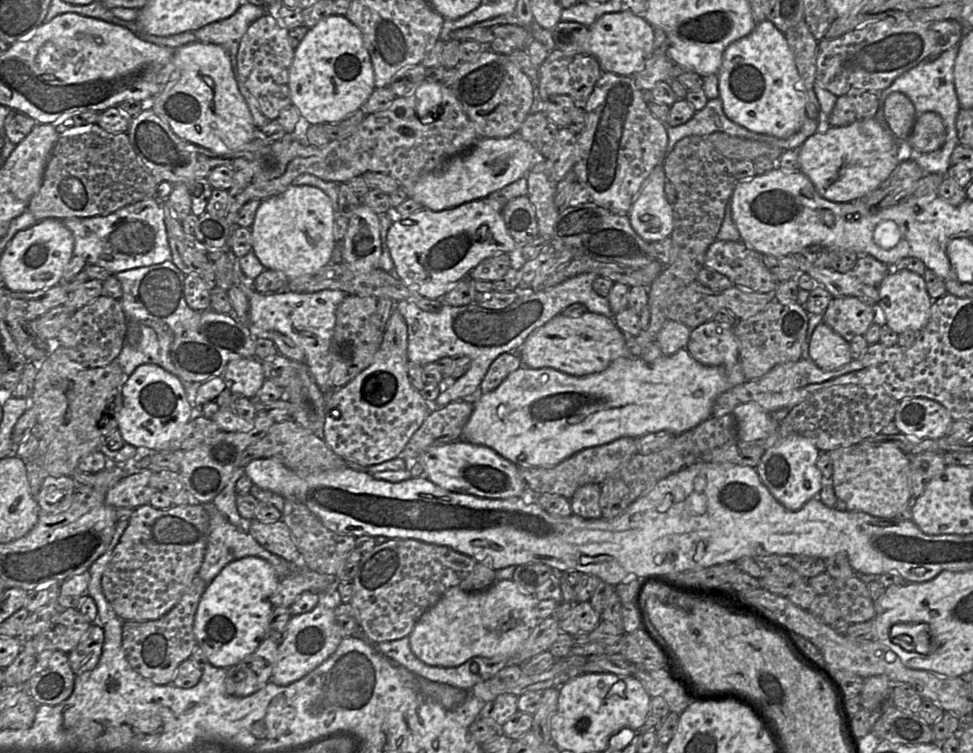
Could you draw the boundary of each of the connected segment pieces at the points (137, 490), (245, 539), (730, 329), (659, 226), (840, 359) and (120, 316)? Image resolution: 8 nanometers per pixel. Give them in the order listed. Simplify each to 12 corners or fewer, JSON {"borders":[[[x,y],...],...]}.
{"borders":[[[153,470],[126,476],[110,488],[105,503],[115,509],[149,504],[157,492]],[[211,503],[198,575],[210,584],[230,562],[256,556],[281,579],[297,565],[264,549]],[[705,322],[685,348],[699,363],[739,363],[734,326]],[[663,164],[645,180],[627,214],[649,243],[669,237],[672,206]],[[823,321],[809,358],[825,371],[852,360],[850,343]],[[100,296],[73,313],[56,343],[85,368],[125,344],[120,300]]]}

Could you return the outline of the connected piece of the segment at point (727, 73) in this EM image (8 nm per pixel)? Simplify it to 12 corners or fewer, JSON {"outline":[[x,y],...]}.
{"outline":[[769,20],[727,47],[725,115],[785,139],[807,117],[785,35]]}

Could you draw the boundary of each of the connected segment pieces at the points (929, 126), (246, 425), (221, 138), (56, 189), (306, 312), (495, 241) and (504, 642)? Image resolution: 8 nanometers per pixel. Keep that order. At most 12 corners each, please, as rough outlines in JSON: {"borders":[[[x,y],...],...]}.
{"borders":[[[925,112],[916,119],[908,144],[929,153],[945,141],[942,117]],[[232,394],[212,421],[224,432],[251,429],[254,401]],[[221,45],[176,48],[147,104],[218,155],[255,139]],[[126,132],[59,135],[26,209],[106,216],[159,184]],[[253,292],[253,338],[278,331],[326,394],[336,311],[346,293]],[[480,198],[393,222],[396,276],[441,299],[513,253],[501,204]],[[512,579],[448,589],[410,649],[457,667],[519,653],[539,622]]]}

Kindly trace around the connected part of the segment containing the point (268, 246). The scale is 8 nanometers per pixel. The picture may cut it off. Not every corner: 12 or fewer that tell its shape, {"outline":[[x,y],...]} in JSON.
{"outline":[[290,184],[250,228],[265,269],[315,274],[336,244],[325,192]]}

